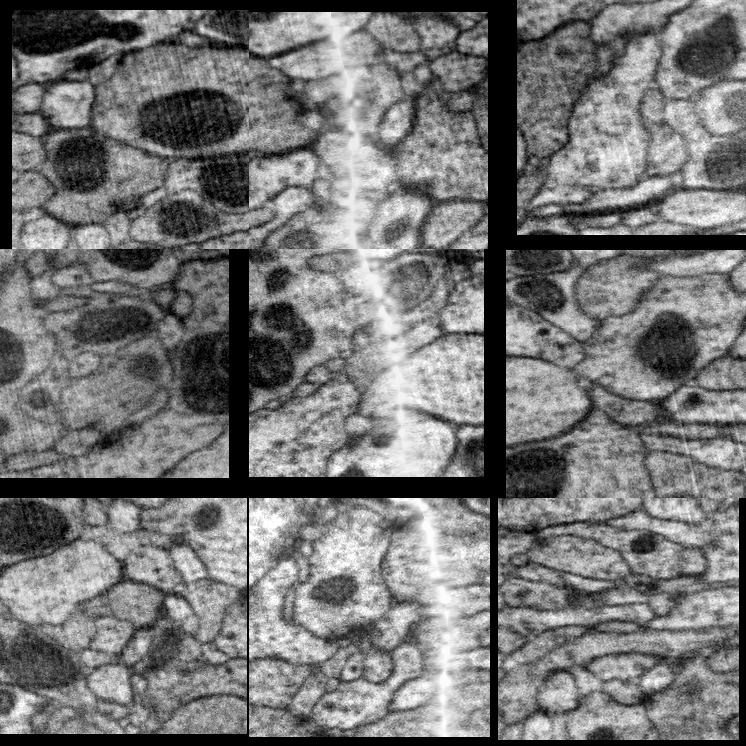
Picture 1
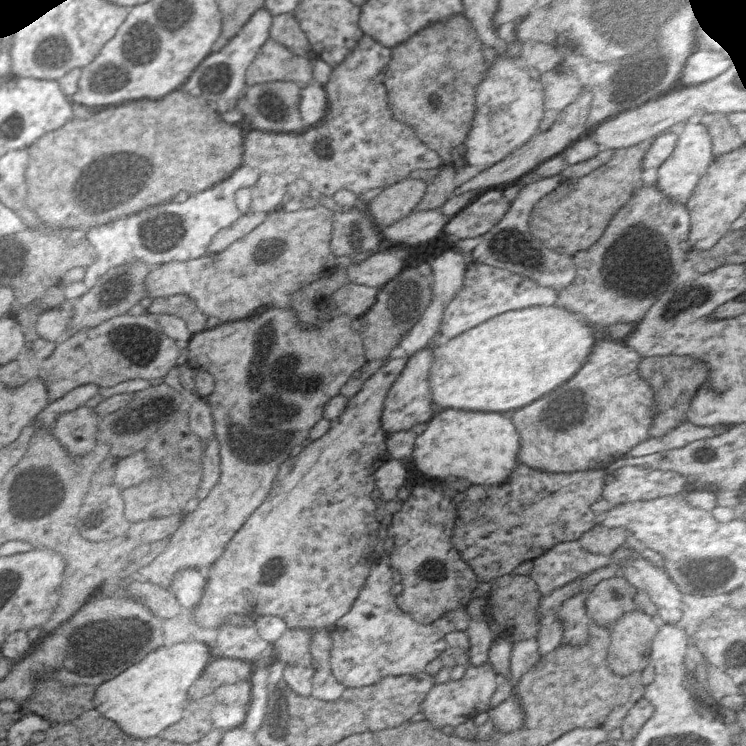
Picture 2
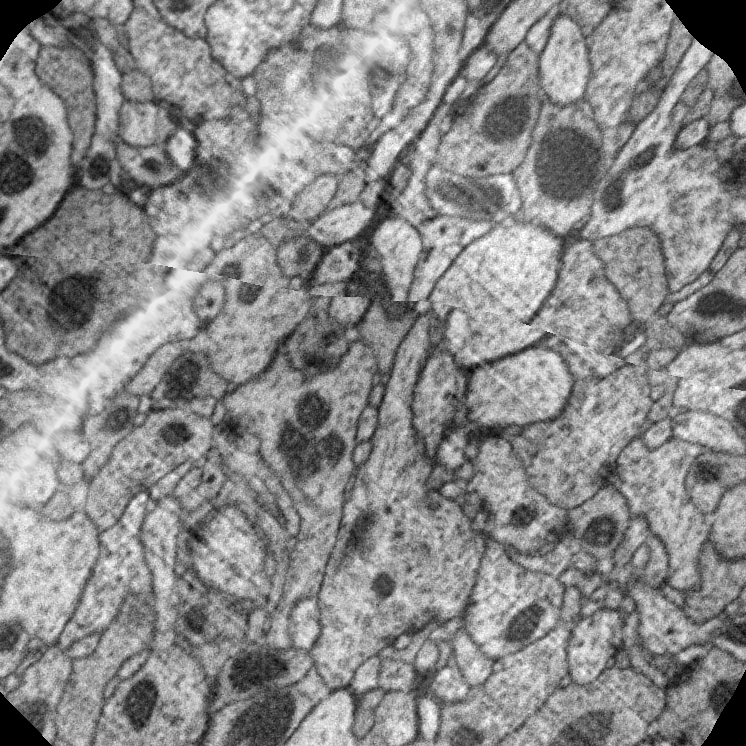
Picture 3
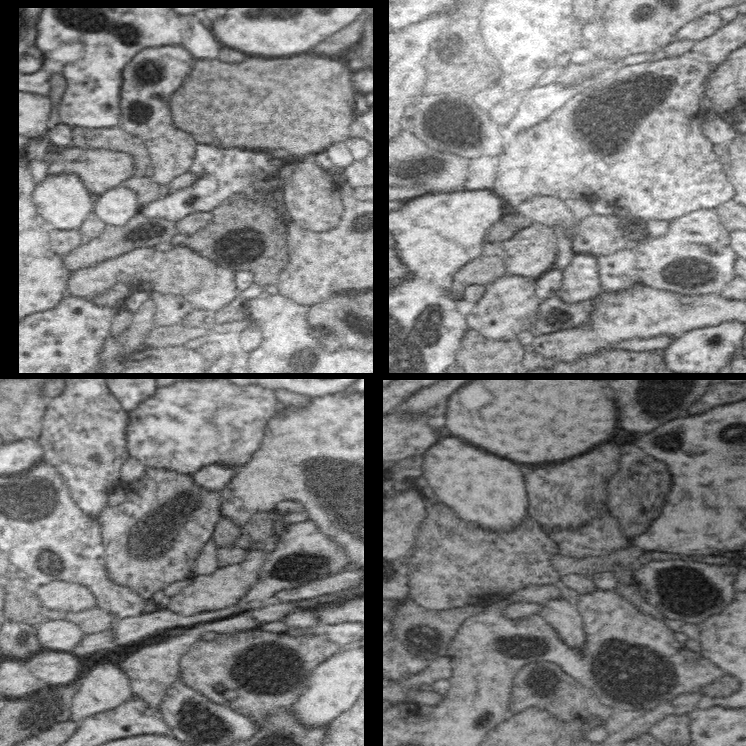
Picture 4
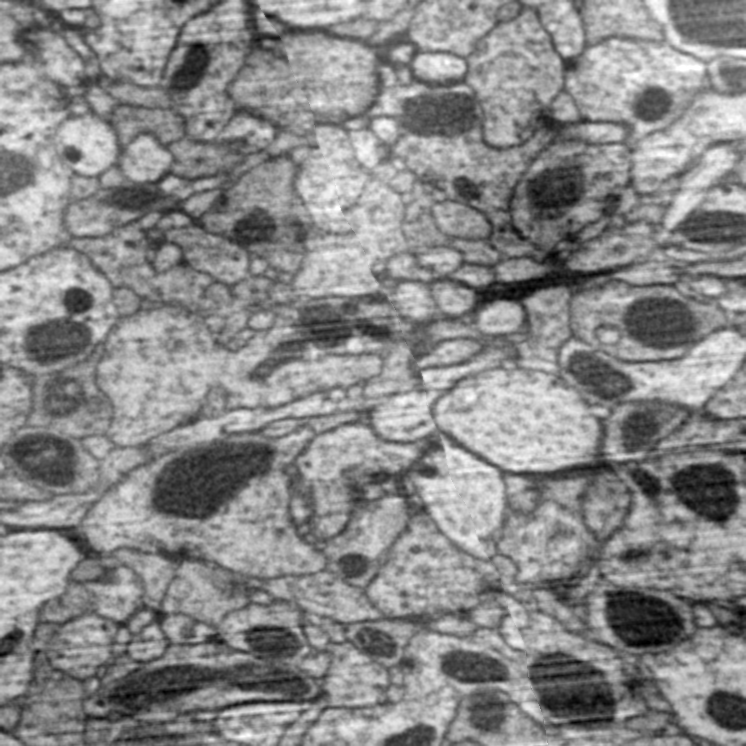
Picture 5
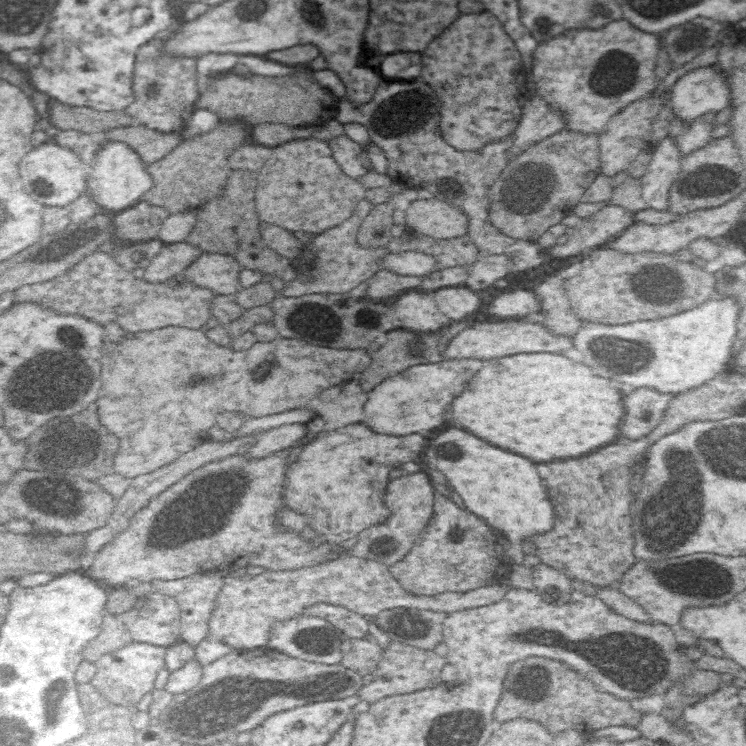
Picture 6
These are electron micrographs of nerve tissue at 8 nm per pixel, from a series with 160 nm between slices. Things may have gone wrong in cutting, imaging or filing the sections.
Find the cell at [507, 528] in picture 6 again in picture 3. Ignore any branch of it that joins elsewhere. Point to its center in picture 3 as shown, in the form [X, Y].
[534, 385]

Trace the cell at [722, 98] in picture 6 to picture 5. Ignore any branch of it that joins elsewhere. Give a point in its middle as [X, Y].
[695, 184]

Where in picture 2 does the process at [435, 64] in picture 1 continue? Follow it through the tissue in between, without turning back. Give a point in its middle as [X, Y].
[360, 145]

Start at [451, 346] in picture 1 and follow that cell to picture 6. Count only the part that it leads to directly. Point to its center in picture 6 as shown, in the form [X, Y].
[544, 405]

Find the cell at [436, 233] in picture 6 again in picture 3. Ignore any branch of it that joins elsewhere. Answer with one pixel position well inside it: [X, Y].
[312, 201]

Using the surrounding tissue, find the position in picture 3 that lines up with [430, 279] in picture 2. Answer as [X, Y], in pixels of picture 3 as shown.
[380, 256]

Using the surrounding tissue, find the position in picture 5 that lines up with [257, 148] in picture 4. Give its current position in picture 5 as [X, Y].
[282, 133]

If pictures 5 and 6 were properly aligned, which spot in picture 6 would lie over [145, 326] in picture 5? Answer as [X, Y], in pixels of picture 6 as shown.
[135, 353]

